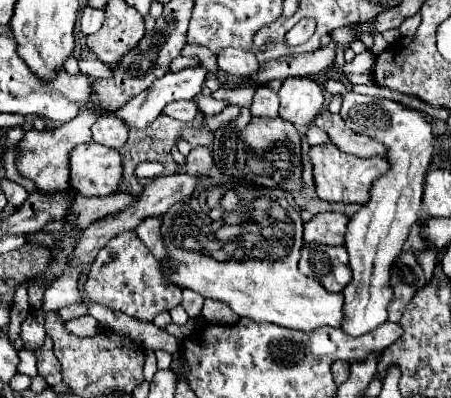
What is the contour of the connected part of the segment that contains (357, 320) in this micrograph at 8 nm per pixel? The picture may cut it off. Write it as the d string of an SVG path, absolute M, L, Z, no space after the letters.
M345 93L343 95L343 103L341 103L341 111L339 115L343 117L343 121L361 135L367 135L379 143L383 143L385 151L387 151L387 161L389 161L389 171L385 175L381 175L373 185L371 185L371 197L369 201L355 213L351 215L349 223L347 223L347 233L345 233L345 249L349 253L349 267L353 273L351 283L343 289L343 321L341 321L341 329L351 335L351 337L359 337L365 335L369 331L373 331L375 327L379 327L381 323L387 321L387 305L393 297L393 285L391 285L391 267L395 263L395 259L399 257L403 243L409 235L411 225L419 219L419 209L421 209L421 195L423 195L423 183L425 183L425 173L427 167L431 163L433 157L433 131L431 125L425 121L425 117L419 111L407 109L395 101L389 99L375 99L375 97L365 97L365 95L357 95L357 93Z

